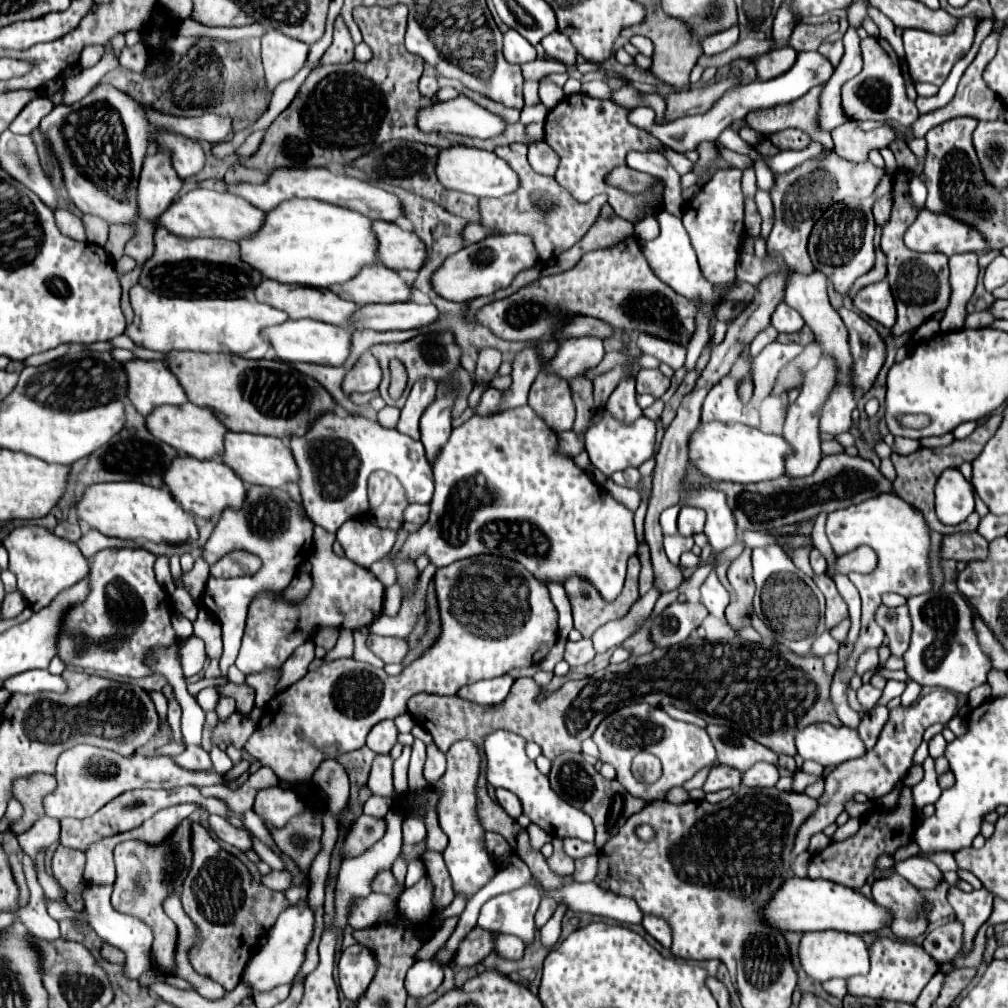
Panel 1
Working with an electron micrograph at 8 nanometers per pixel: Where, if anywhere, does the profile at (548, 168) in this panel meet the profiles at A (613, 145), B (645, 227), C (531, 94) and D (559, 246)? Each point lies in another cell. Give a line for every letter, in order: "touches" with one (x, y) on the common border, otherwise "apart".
A: touches (556, 154)
B: apart
C: apart
D: touches (534, 168)

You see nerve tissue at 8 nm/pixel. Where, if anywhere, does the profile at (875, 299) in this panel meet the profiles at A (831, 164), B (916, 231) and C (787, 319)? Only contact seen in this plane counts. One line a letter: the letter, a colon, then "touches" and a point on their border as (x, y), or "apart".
A: apart
B: apart
C: apart

